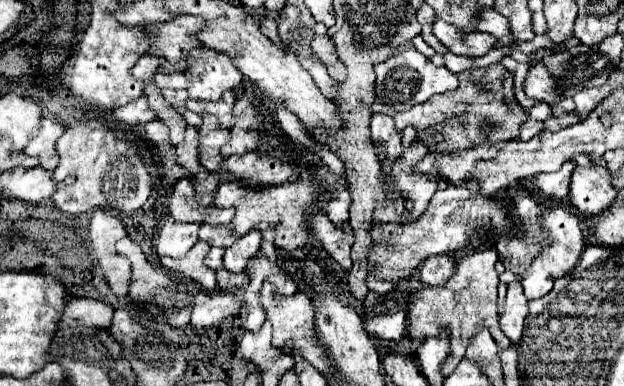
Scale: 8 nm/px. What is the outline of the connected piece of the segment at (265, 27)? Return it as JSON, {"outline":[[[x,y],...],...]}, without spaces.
{"outline":[[[266,17],[262,23],[260,23],[260,31],[262,33],[266,33],[266,37],[274,43],[274,45],[278,45],[278,33],[276,33],[276,21],[272,19],[272,17]]]}

